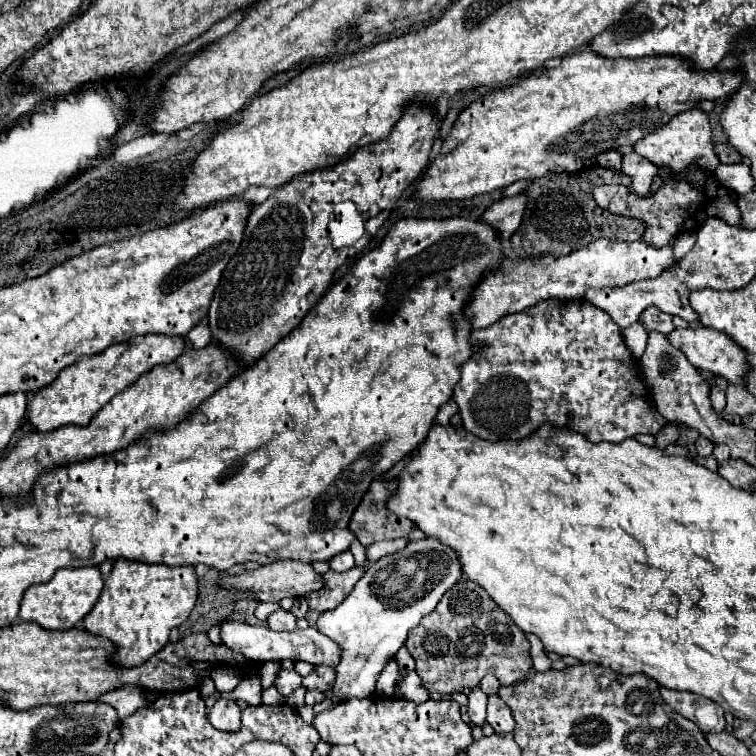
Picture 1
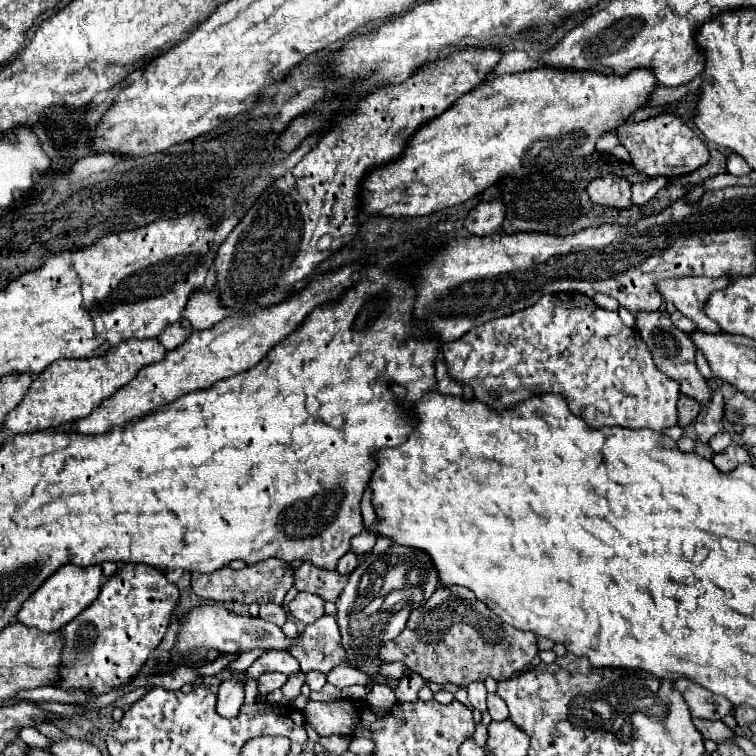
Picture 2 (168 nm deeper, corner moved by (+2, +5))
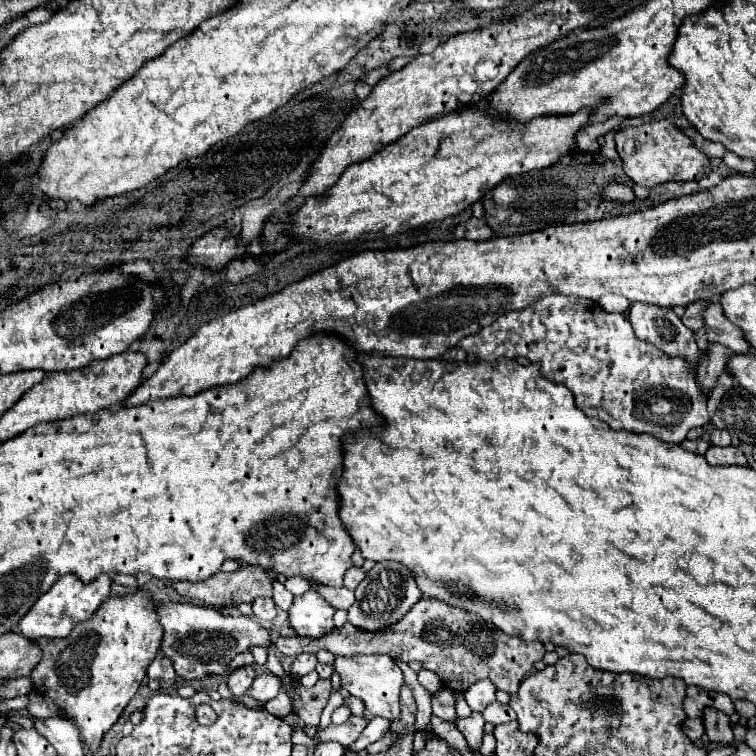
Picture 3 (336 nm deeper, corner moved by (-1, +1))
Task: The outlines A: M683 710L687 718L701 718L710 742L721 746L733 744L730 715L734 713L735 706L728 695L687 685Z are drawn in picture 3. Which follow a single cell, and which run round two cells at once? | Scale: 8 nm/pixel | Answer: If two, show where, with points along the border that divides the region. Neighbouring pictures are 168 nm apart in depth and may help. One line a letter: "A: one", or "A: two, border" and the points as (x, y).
A: two, border (729, 716), (717, 708), (707, 706), (701, 712), (701, 718)

